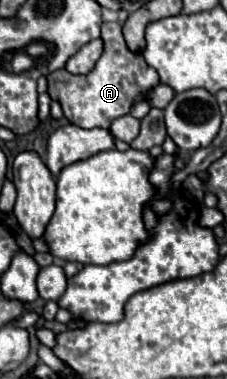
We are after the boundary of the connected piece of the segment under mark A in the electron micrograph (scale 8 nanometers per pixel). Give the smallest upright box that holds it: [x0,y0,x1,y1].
[48,22,160,128]

